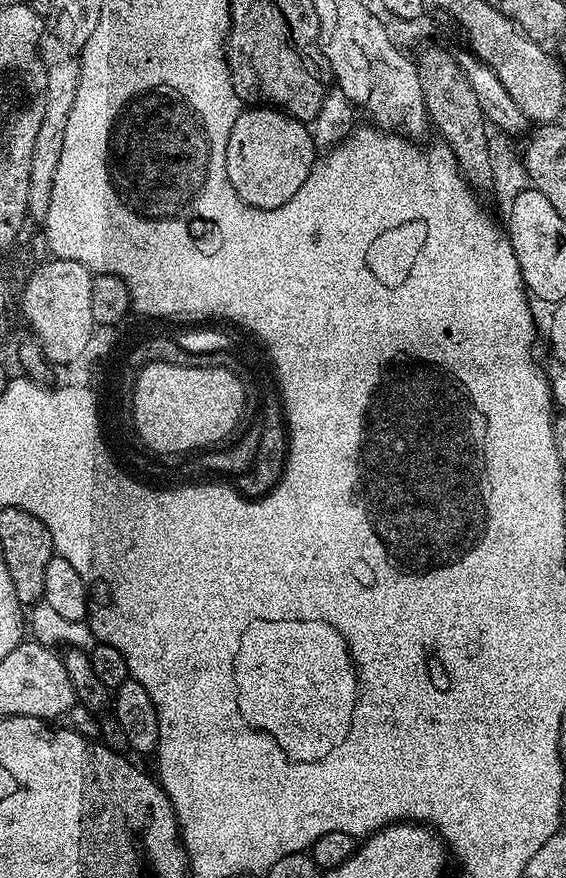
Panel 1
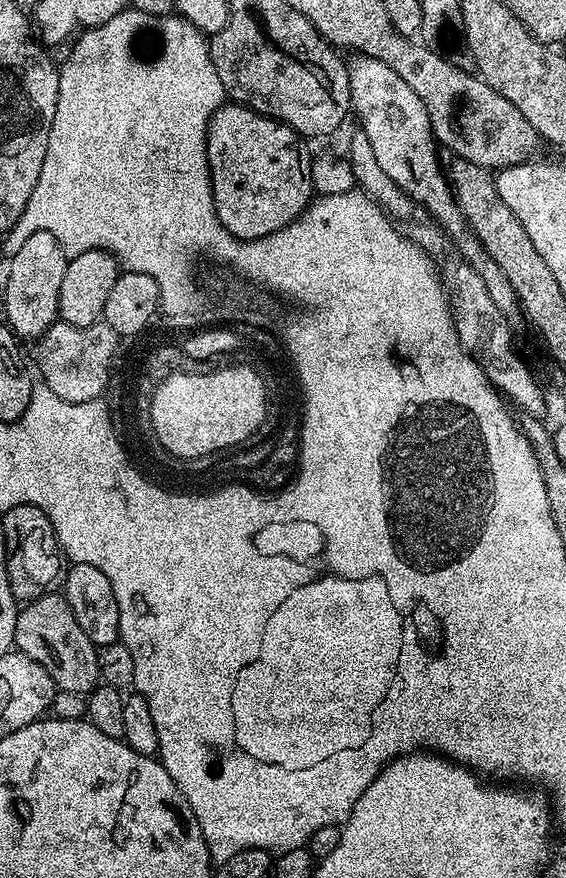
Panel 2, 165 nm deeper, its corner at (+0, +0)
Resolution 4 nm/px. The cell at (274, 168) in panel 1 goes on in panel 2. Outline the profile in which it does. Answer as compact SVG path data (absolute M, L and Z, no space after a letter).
M235 102L225 103L208 124L208 165L212 179L214 206L222 226L239 240L257 240L282 230L304 213L314 196L311 180L313 157L304 149L305 141L288 124L264 116Z

